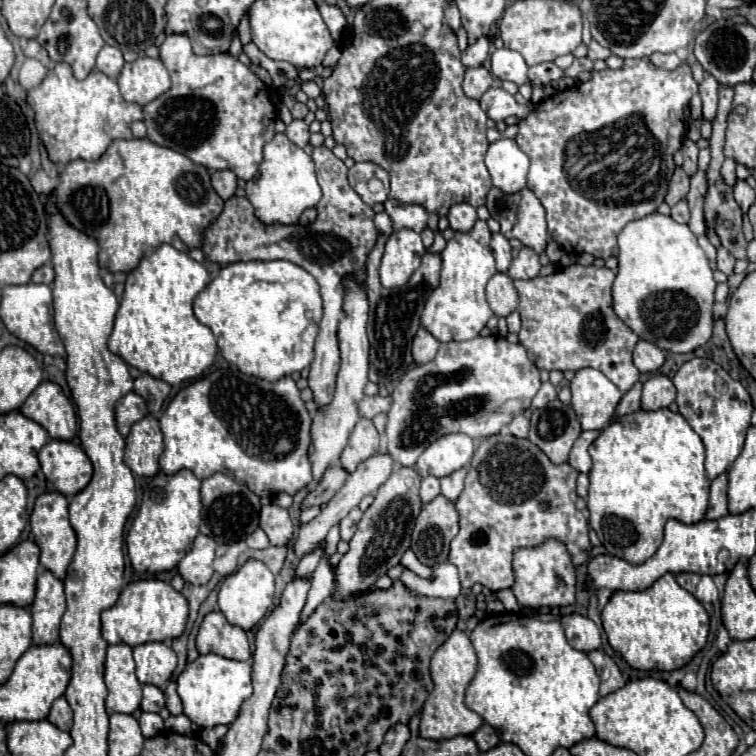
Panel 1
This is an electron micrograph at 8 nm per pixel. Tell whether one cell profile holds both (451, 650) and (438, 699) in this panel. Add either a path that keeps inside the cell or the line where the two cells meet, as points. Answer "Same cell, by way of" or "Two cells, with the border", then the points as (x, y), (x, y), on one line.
Same cell, by way of (449, 676)

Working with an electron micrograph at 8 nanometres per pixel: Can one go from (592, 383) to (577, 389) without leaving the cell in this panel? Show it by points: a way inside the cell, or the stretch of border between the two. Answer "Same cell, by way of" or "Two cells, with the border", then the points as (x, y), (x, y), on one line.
Same cell, by way of (584, 391)

